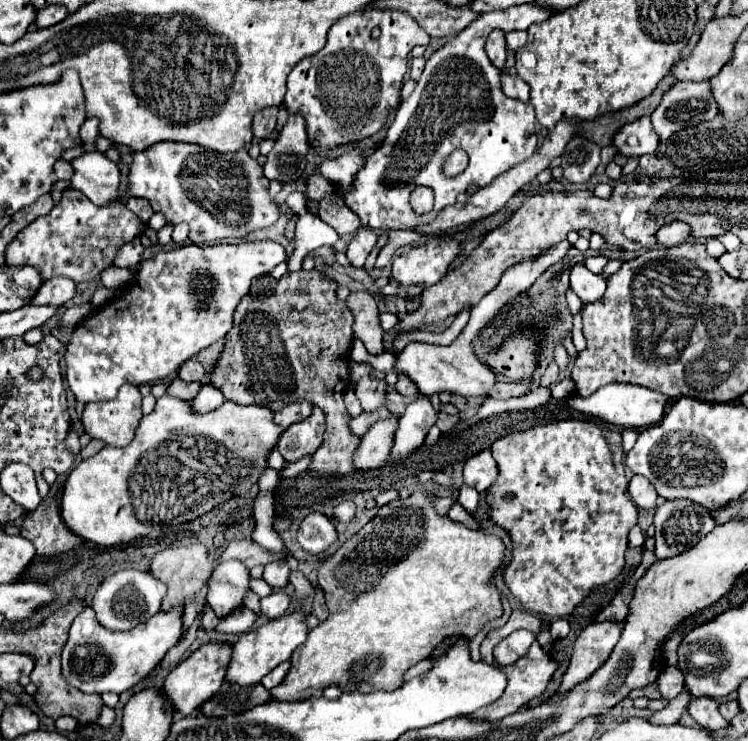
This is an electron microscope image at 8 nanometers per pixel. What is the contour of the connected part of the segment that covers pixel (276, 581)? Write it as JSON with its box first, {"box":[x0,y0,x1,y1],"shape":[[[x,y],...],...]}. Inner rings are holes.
{"box":[264,561,290,589],"shape":[[[274,561],[264,569],[264,581],[272,589],[284,589],[288,585],[288,577],[290,577],[290,567],[284,561]]]}

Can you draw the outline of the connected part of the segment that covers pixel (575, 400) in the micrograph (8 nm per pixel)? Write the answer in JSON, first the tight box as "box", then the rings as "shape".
{"box":[560,383,668,429],"shape":[[[612,383],[612,385],[606,385],[606,387],[598,389],[590,397],[572,395],[568,399],[562,399],[560,403],[566,403],[570,409],[576,409],[576,411],[586,413],[586,415],[592,415],[592,417],[600,417],[600,419],[604,419],[608,423],[614,423],[614,425],[620,425],[620,427],[646,429],[646,427],[658,423],[658,419],[662,419],[666,401],[668,401],[666,395],[656,393],[652,389],[646,389],[646,387],[640,387],[640,385]]]}

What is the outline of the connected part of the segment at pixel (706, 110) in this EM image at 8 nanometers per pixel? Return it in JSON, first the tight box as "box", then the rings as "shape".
{"box":[650,81,718,141],"shape":[[[682,81],[668,89],[660,105],[650,115],[652,127],[660,141],[666,141],[674,133],[710,121],[718,115],[718,105],[710,95],[708,81]]]}

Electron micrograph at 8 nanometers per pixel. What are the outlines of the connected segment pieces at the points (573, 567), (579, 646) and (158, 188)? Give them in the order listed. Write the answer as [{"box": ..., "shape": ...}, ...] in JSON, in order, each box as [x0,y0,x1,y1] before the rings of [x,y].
[{"box":[486,419,638,619],"shape":[[[568,419],[568,421],[546,423],[546,425],[538,425],[538,427],[520,431],[520,433],[510,433],[506,437],[500,437],[498,441],[492,443],[490,451],[492,451],[492,455],[494,455],[496,463],[498,463],[498,477],[490,485],[490,489],[486,491],[486,503],[488,503],[488,509],[490,509],[490,521],[496,523],[498,527],[502,527],[510,535],[510,539],[512,539],[512,561],[504,569],[504,583],[510,589],[510,593],[514,595],[514,599],[526,611],[540,613],[540,615],[550,615],[554,619],[556,617],[568,617],[574,611],[574,607],[596,585],[604,585],[604,583],[612,581],[612,579],[616,579],[622,573],[622,569],[624,569],[624,553],[628,549],[628,533],[638,523],[638,509],[630,501],[630,497],[626,495],[628,481],[626,481],[626,475],[624,475],[624,449],[622,449],[620,433],[608,431],[608,429],[600,429],[592,421]]]},{"box":[556,621,622,695],"shape":[[[610,621],[590,623],[588,627],[584,627],[574,643],[568,669],[556,693],[564,695],[576,685],[580,685],[582,681],[586,681],[590,675],[594,675],[596,669],[600,669],[610,657],[620,635],[622,635],[622,627]]]},{"box":[130,141,278,245],"shape":[[[164,141],[158,145],[148,147],[146,151],[132,153],[134,161],[130,165],[130,195],[132,197],[144,197],[150,201],[154,211],[162,211],[170,225],[188,223],[190,225],[190,239],[196,245],[220,241],[220,239],[244,239],[254,229],[270,227],[278,219],[278,207],[268,195],[268,179],[262,173],[262,167],[250,159],[248,151],[242,149],[238,153],[220,155],[196,145],[186,143],[172,143]]]}]

